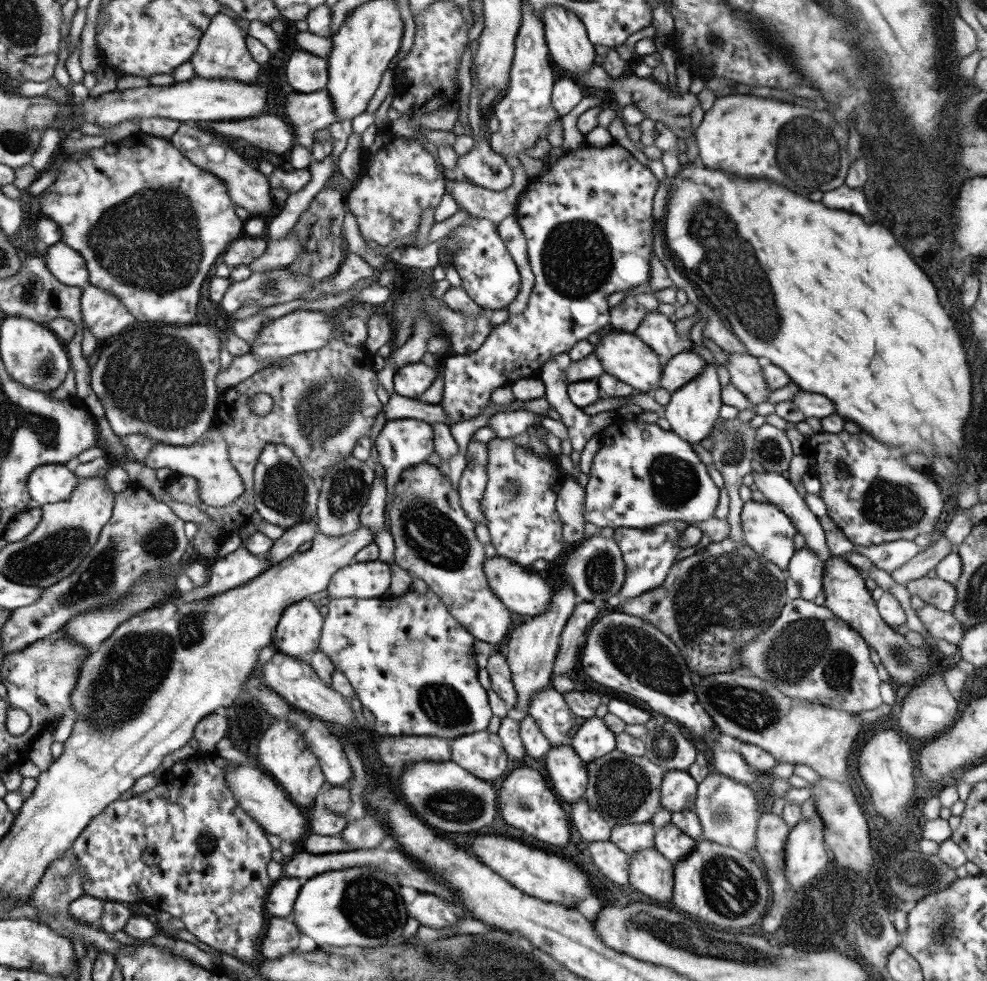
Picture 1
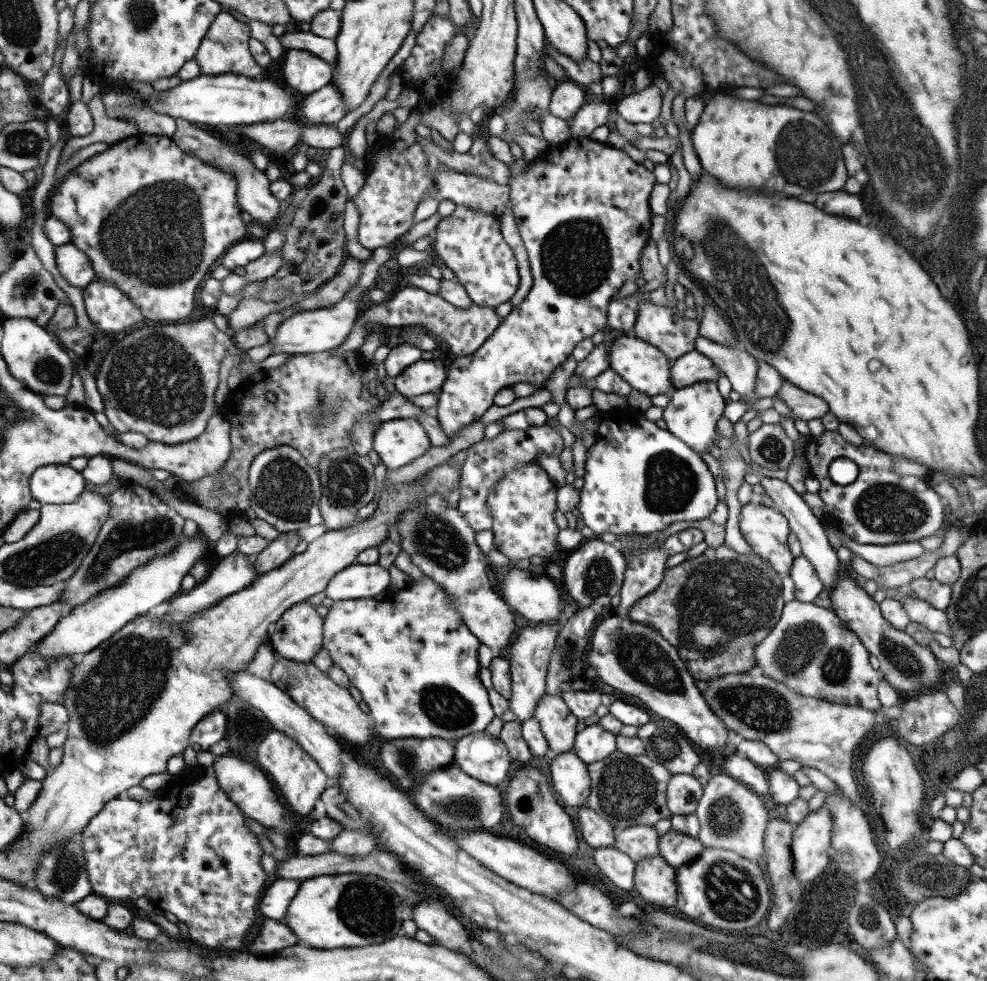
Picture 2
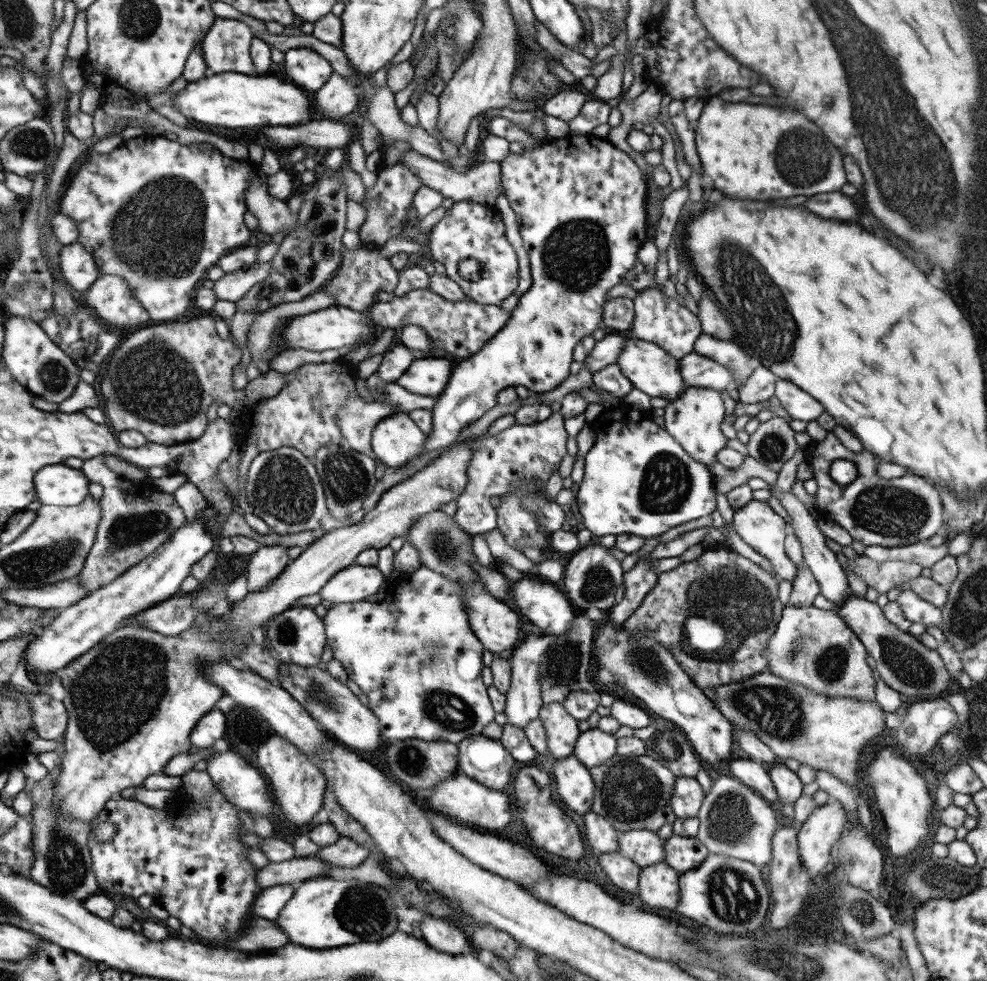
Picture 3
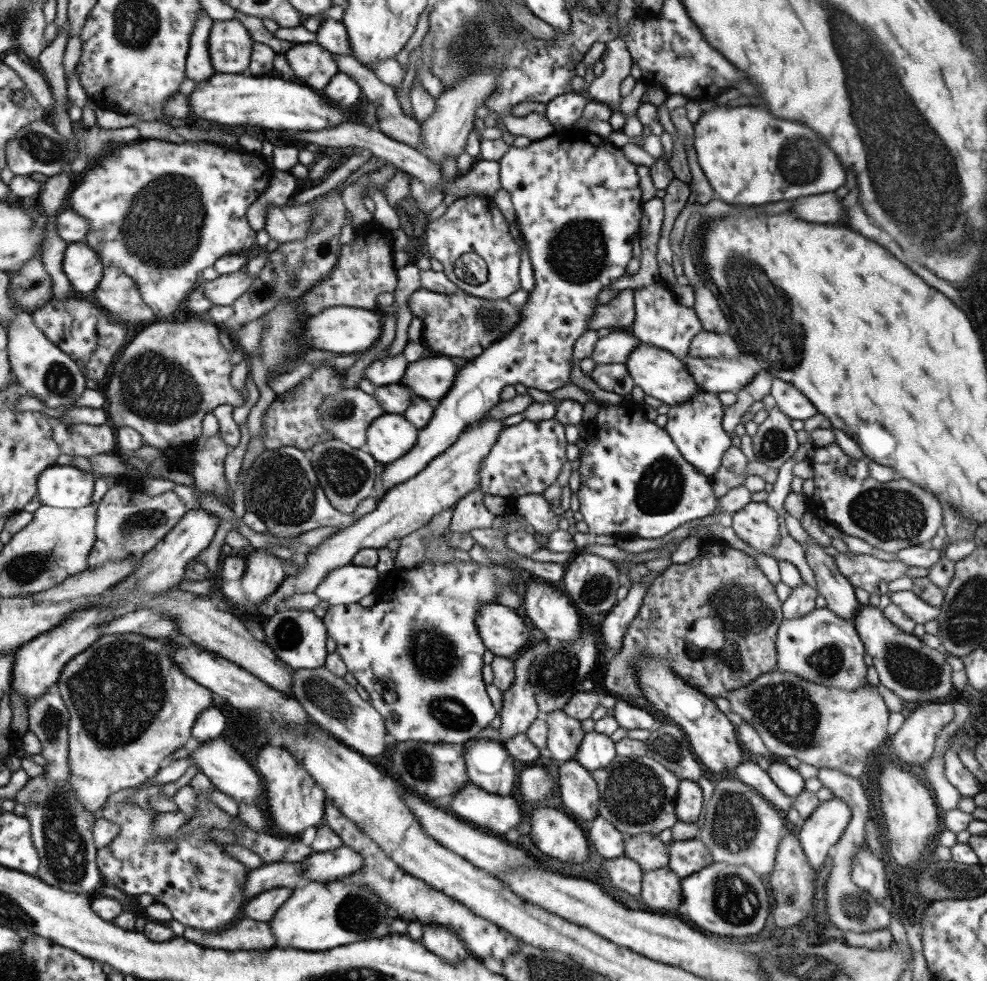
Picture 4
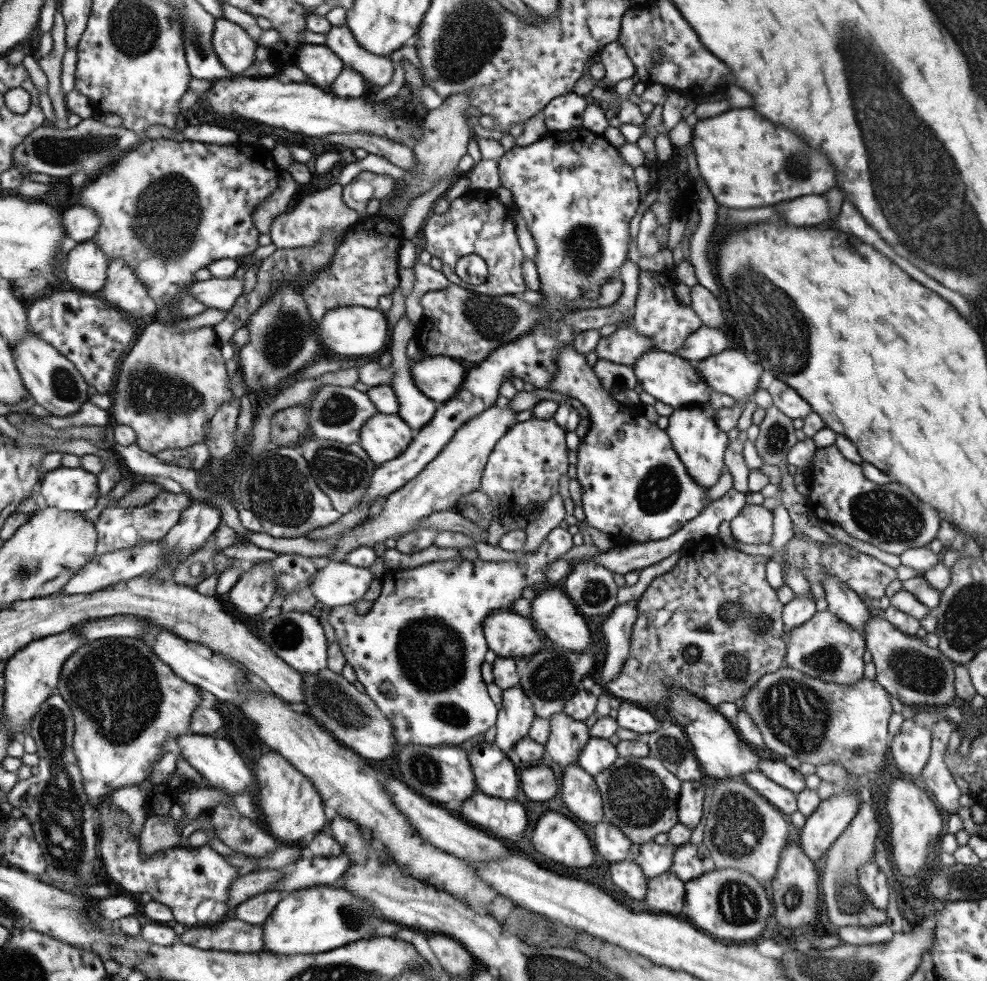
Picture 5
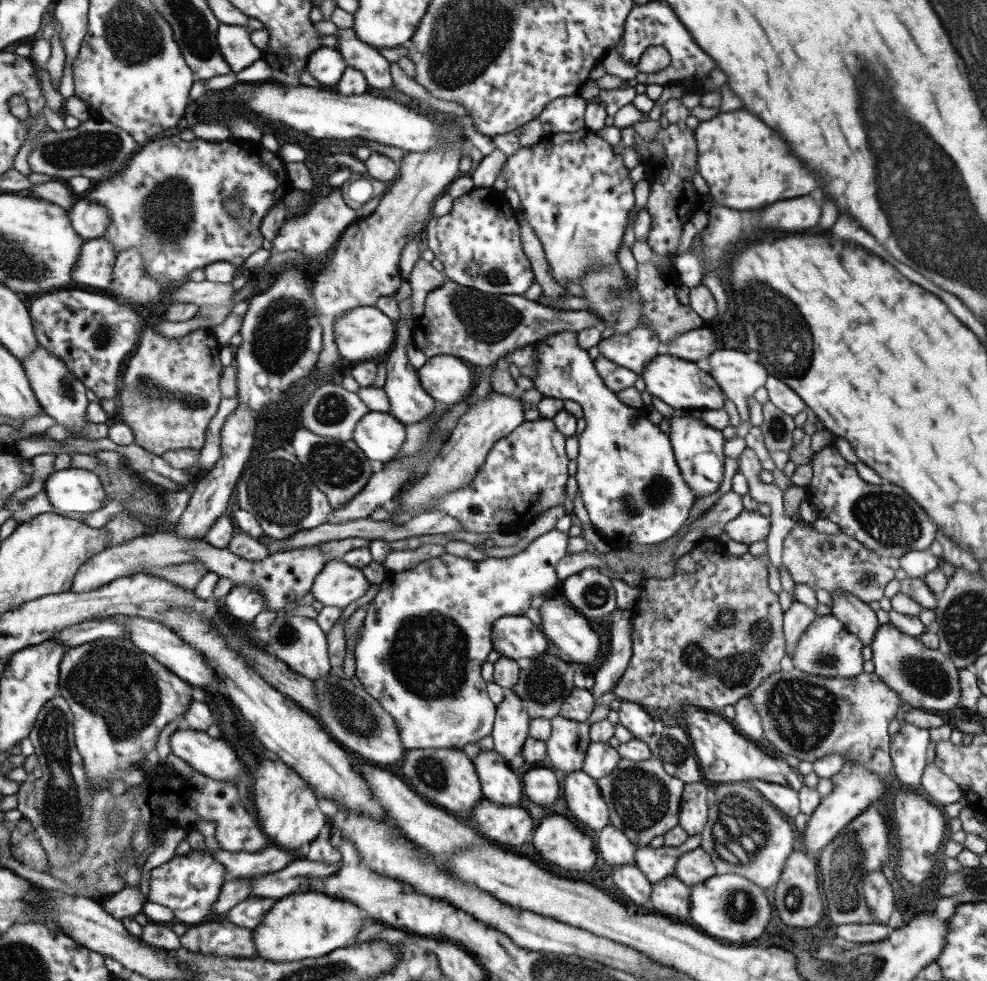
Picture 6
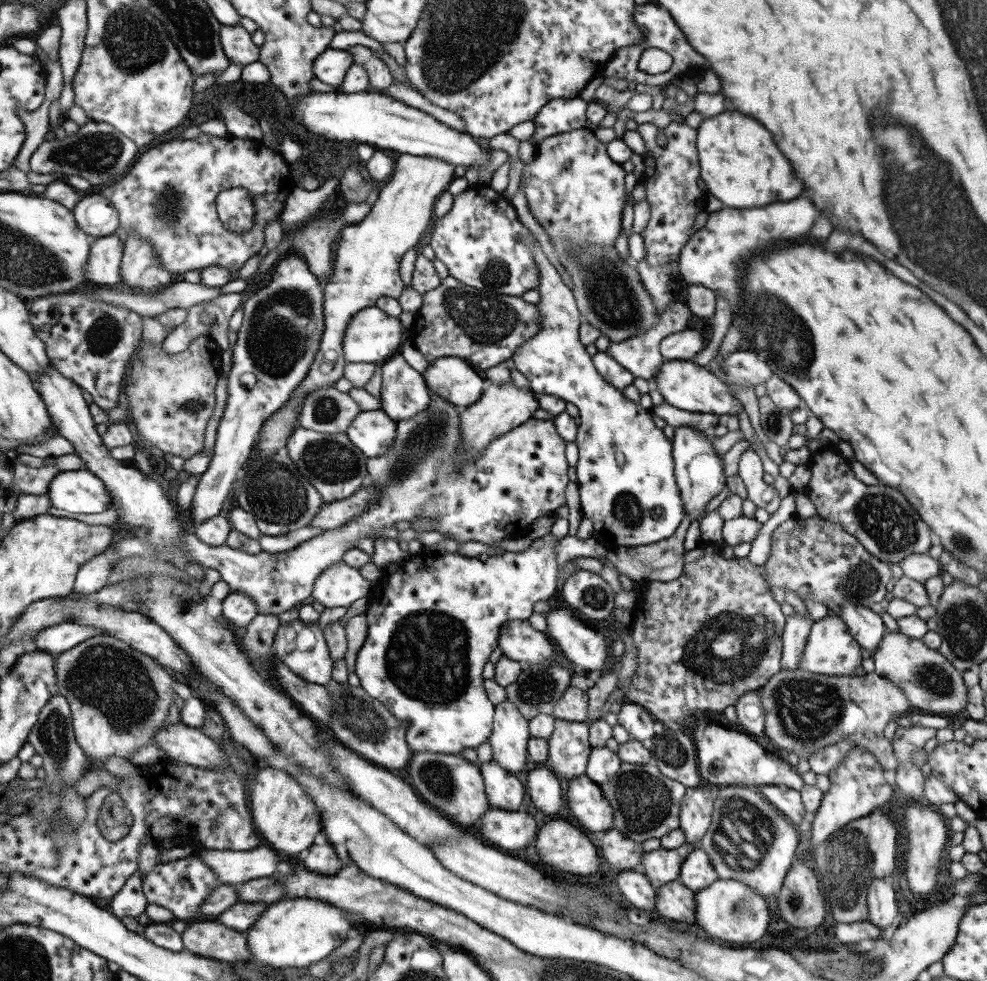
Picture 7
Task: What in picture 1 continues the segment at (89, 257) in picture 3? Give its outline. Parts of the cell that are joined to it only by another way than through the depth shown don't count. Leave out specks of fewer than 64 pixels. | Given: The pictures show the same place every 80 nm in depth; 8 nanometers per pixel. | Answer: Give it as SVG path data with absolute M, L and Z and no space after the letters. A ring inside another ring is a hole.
M63 241L48 248L46 265L63 284L81 288L90 285L90 272L86 260Z

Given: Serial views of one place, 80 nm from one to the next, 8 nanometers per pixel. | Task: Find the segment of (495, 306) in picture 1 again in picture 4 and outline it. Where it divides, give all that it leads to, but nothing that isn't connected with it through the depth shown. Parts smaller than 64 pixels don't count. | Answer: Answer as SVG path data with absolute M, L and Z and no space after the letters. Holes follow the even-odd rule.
M469 195L455 199L446 211L437 219L427 224L425 229L425 248L429 258L435 258L442 264L441 271L458 290L462 290L471 296L485 300L497 300L507 298L520 289L518 279L519 249L513 242L507 223L499 212L494 201L486 195ZM475 252L479 258L485 261L487 267L486 281L470 285L455 277L453 262L465 254Z

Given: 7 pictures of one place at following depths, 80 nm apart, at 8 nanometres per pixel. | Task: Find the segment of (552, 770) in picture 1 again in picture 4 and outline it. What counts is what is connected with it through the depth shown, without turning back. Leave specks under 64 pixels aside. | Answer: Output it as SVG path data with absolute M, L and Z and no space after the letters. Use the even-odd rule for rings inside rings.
M574 758L559 763L557 784L559 798L567 810L575 816L591 820L596 817L599 792L590 772Z

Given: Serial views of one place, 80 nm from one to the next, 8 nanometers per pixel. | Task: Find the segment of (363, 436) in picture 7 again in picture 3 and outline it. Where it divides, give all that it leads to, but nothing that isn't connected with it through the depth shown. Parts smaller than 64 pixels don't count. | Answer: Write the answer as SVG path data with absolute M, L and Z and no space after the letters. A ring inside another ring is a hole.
M397 412L373 427L370 448L385 467L396 468L420 454L425 437L406 413Z

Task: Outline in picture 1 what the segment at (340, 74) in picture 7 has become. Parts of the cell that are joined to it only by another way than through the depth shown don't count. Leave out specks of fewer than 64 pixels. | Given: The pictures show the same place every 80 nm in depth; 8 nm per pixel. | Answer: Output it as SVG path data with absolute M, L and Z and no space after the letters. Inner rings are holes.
M309 52L291 53L284 72L287 85L299 93L313 93L327 84L326 60Z

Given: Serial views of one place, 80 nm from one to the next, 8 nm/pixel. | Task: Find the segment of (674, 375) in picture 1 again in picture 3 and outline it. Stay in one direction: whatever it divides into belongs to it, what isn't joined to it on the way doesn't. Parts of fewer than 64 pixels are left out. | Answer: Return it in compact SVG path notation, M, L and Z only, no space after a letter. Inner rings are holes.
M691 351L677 361L681 380L687 387L705 387L717 391L733 387L729 369L714 360Z

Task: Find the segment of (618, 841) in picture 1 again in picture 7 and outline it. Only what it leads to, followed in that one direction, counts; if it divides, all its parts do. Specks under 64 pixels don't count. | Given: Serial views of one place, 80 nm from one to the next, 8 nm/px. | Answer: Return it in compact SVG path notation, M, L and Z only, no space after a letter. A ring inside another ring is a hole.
M683 843L674 849L664 849L643 852L640 858L640 871L649 879L653 888L662 884L678 880L678 872L681 861L695 846L691 843Z

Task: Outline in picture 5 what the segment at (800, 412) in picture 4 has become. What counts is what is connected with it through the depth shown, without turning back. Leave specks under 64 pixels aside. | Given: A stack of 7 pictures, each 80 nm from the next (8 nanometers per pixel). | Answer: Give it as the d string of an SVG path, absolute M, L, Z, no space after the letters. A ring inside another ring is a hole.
M767 377L765 389L772 398L772 405L776 406L787 418L805 418L811 407L784 382Z

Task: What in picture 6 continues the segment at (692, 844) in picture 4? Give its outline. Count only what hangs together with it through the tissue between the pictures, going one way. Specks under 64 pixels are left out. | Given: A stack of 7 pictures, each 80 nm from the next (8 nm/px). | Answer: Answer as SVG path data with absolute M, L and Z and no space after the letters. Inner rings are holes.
M699 846L683 851L676 860L674 876L688 887L706 881L715 875L715 869L710 856Z

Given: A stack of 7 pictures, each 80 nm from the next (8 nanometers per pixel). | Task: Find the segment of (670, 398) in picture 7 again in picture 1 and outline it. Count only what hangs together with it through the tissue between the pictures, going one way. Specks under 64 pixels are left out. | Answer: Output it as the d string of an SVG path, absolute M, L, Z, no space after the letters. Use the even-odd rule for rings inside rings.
M619 330L607 333L594 345L592 353L597 357L604 373L611 374L623 384L632 386L634 392L649 393L659 388L658 380L663 362L659 362L659 357L633 333Z

